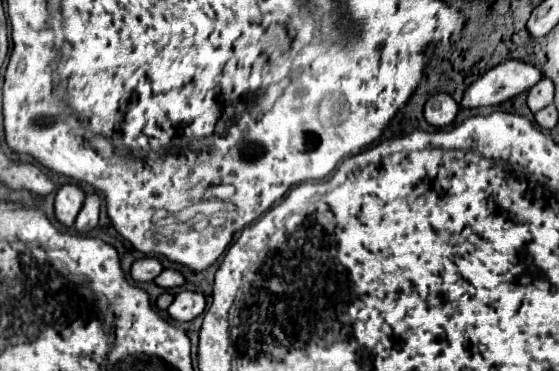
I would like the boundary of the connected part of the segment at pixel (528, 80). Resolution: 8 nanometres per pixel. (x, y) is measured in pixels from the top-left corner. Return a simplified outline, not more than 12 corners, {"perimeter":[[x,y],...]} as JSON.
{"perimeter":[[518,60],[468,86],[462,108],[502,104],[530,90],[542,72]]}

